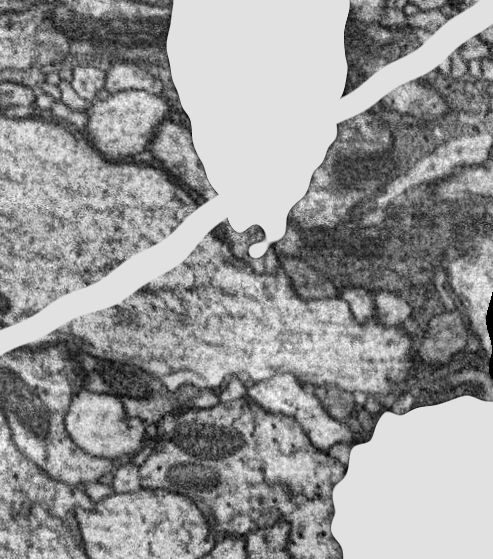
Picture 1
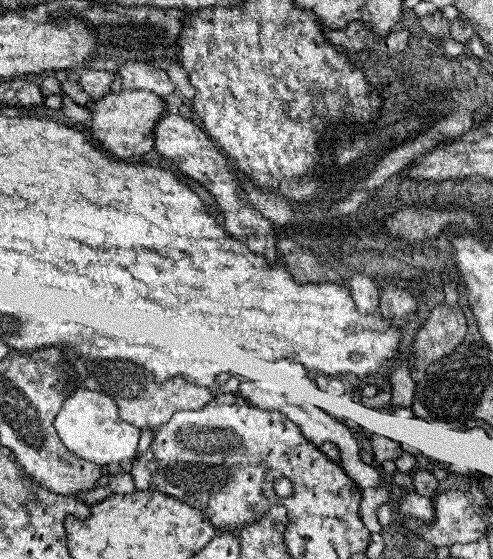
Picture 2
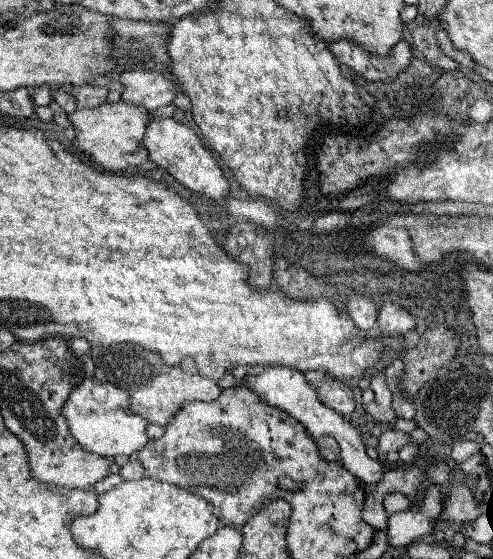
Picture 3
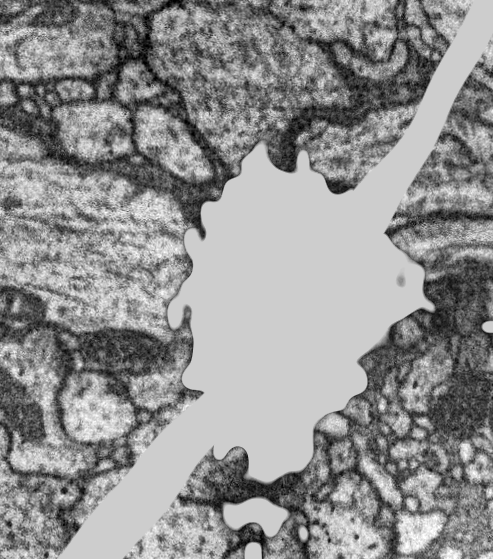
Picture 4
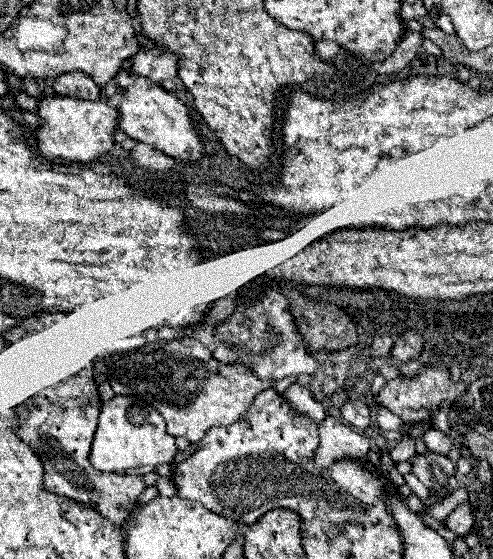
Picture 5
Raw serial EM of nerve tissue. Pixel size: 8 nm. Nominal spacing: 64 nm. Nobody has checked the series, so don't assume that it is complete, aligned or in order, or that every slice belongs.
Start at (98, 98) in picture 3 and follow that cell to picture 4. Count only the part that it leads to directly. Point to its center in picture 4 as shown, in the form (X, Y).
(69, 91)

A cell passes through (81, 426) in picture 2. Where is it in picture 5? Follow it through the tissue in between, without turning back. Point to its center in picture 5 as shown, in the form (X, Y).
(131, 434)

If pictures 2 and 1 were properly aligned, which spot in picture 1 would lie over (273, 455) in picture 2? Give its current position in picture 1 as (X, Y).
(280, 460)

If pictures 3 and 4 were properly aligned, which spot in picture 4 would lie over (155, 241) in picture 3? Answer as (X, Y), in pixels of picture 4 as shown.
(148, 236)

